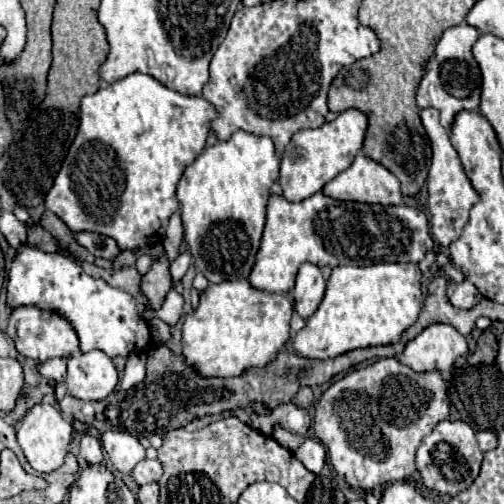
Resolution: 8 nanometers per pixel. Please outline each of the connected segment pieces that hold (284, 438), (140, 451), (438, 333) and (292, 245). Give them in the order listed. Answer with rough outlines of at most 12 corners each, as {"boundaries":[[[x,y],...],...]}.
{"boundaries":[[[275,428],[273,438],[291,452],[303,444],[305,436]],[[101,432],[113,466],[131,474],[145,458],[141,442],[127,432]],[[431,324],[397,358],[415,372],[449,372],[469,348]],[[271,194],[253,288],[285,294],[299,264],[419,264],[411,206]]]}

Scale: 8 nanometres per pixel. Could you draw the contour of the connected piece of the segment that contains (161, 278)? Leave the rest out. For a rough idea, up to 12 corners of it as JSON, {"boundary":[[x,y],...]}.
{"boundary":[[165,256],[153,262],[139,288],[159,310],[171,288]]}

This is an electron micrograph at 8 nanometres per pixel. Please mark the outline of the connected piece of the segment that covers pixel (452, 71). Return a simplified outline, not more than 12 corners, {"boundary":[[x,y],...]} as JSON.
{"boundary":[[447,28],[417,106],[437,108],[443,128],[459,110],[477,110],[481,72],[473,58],[479,32]]}

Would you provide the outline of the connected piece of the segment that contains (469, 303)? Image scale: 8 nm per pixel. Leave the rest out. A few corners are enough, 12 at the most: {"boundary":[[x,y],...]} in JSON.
{"boundary":[[469,280],[457,284],[451,304],[471,310],[481,302],[479,290]]}

